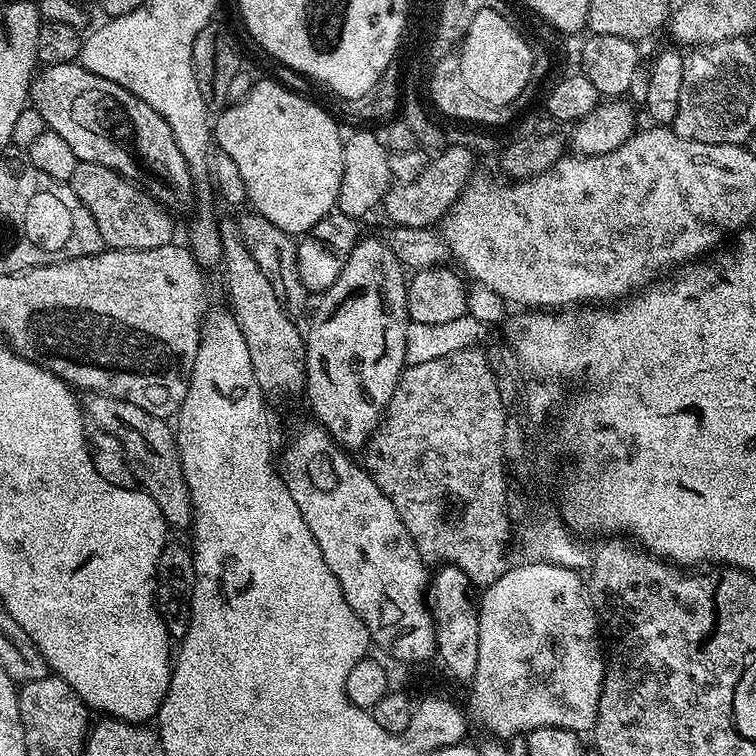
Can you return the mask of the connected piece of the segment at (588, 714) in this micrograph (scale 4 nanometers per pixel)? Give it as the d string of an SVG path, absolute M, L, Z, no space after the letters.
M524 562L509 567L502 578L487 585L483 589L484 597L481 595L478 600L480 609L480 625L478 626L478 670L476 677L470 681L472 688L472 712L482 727L496 738L509 738L520 733L527 734L536 728L561 728L570 730L577 734L591 733L596 724L598 714L598 702L604 685L604 670L606 667L606 652L600 649L600 636L602 637L602 625L597 617L596 611L592 608L592 602L588 598L588 589L583 575L575 568L563 568L557 564L545 564L543 562Z

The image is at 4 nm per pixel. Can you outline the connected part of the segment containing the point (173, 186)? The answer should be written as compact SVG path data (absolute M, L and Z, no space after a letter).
M79 63L49 64L43 71L33 79L31 103L42 114L49 129L62 134L70 150L74 150L77 161L101 164L114 170L119 176L125 176L127 180L140 185L149 196L173 214L191 210L192 199L196 196L196 188L192 185L194 177L188 169L186 158L182 158L182 150L178 150L178 142L174 142L170 126L153 108L146 106L146 102L142 102L122 86L90 74Z

